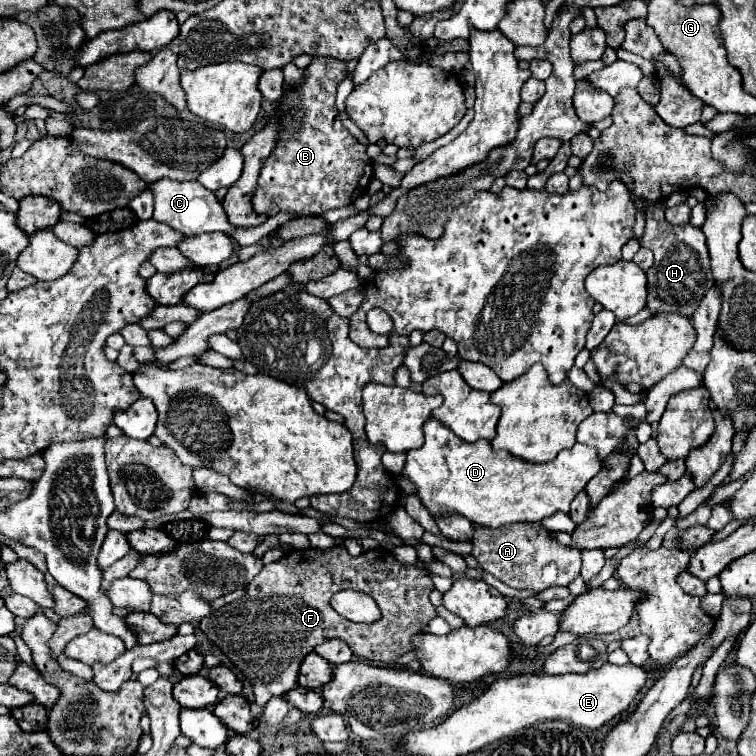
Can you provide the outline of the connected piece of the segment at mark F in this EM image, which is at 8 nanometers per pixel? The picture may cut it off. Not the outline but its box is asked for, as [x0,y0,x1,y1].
[194,546,436,706]

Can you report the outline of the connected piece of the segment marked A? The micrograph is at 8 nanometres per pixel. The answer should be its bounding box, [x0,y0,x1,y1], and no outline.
[472,524,580,592]

